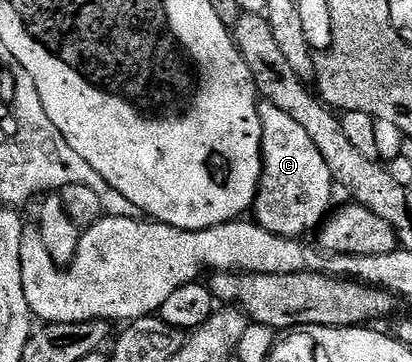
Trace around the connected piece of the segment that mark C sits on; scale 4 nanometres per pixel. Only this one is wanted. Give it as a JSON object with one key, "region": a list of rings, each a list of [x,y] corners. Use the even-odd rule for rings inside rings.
{"region":[[[260,101],[259,115],[263,129],[263,174],[255,192],[253,218],[261,228],[277,236],[299,238],[306,230],[314,231],[332,209],[329,164],[317,152],[317,144],[313,144],[309,132],[293,116],[281,112],[277,104]]]}

